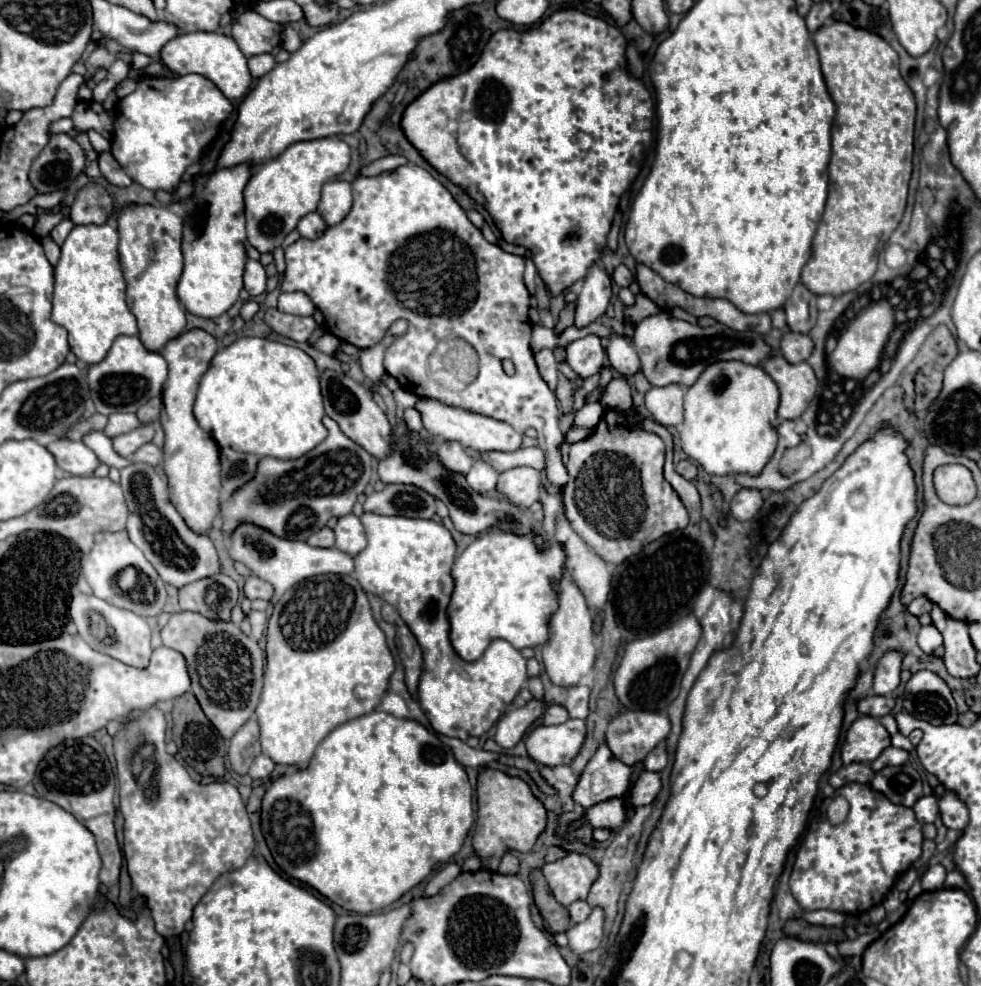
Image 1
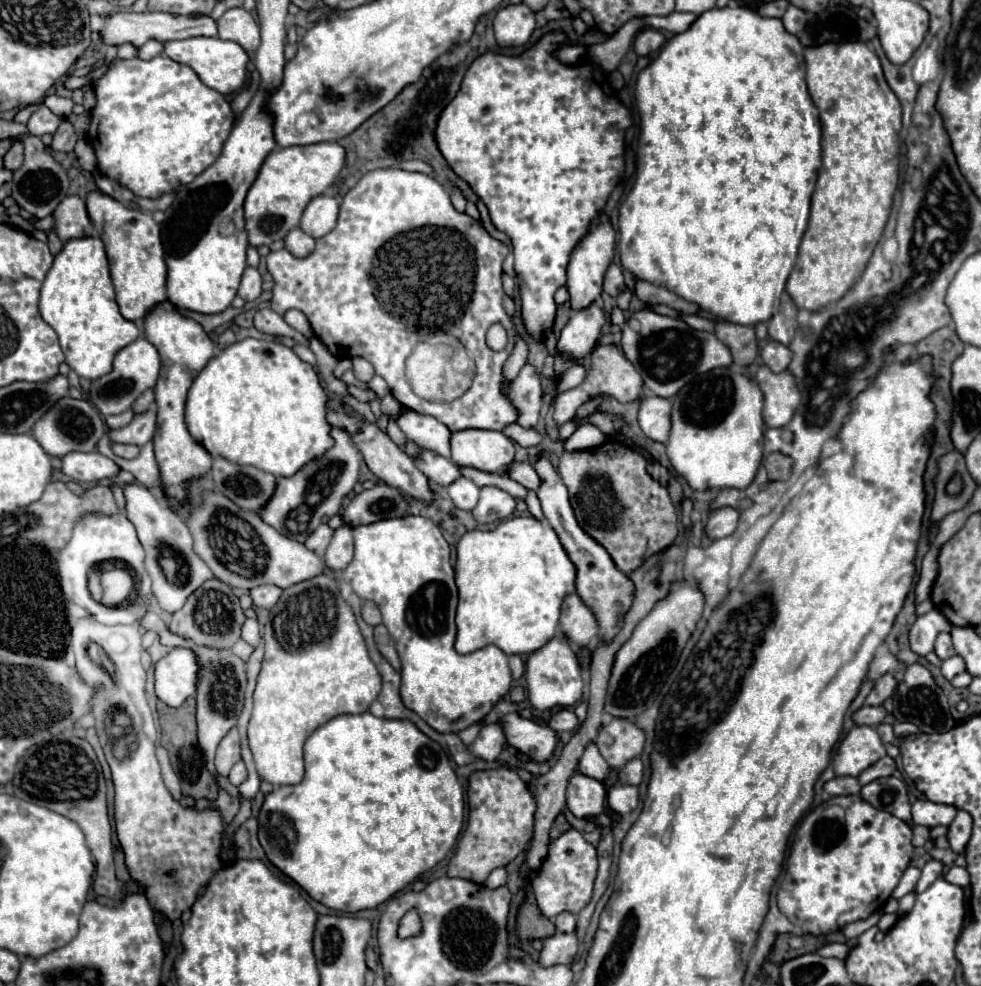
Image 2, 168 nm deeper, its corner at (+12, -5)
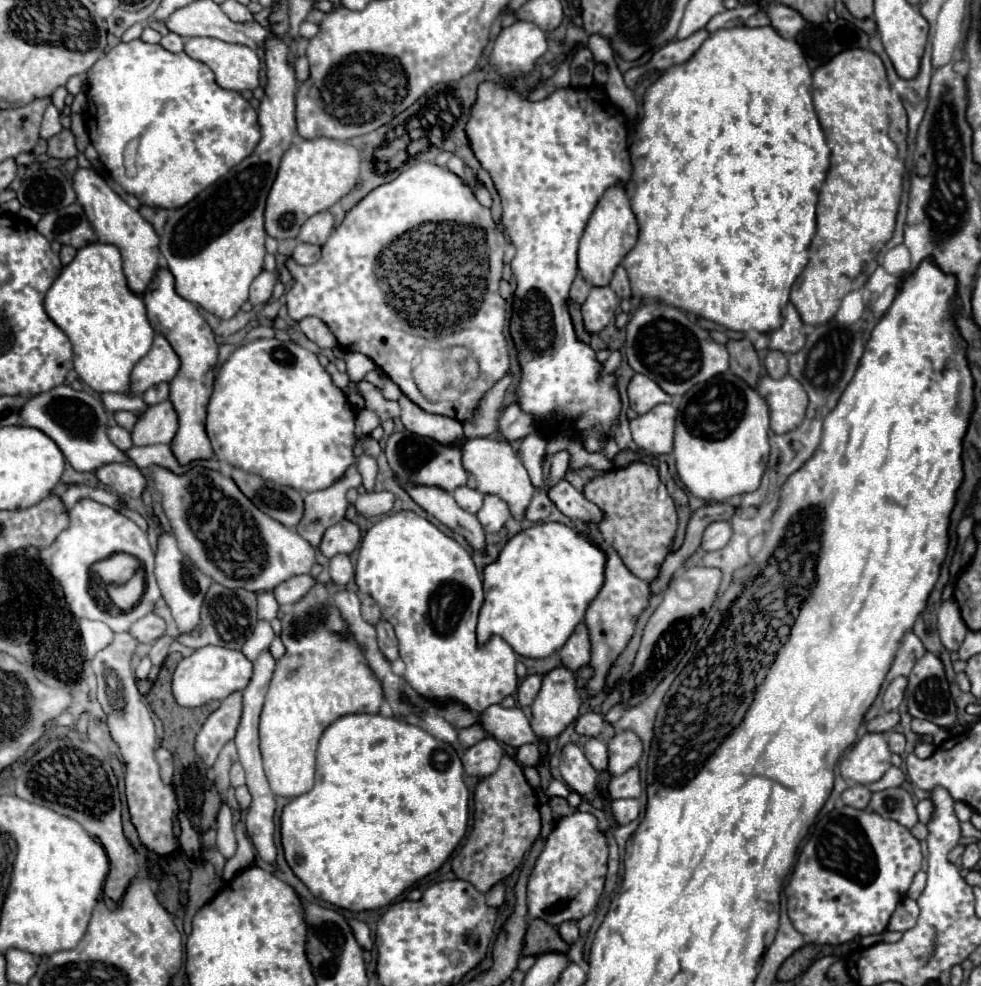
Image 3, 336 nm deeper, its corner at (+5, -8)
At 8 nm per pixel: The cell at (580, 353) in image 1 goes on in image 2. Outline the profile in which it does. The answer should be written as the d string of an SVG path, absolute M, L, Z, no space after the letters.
M598 301L574 311L568 325L562 329L562 335L558 339L558 351L576 359L588 355L596 347L596 339L604 321L604 309L598 305Z

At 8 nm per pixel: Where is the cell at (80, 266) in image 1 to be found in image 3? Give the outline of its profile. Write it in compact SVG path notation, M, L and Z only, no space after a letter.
M93 242L77 250L71 264L67 264L45 296L47 316L67 334L73 344L75 372L95 392L127 392L131 370L139 358L143 358L153 344L153 328L147 322L143 300L127 288L127 280L121 270L121 254L113 244Z

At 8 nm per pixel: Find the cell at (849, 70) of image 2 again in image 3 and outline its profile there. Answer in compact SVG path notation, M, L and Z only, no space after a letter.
M849 48L812 73L813 104L831 148L831 168L819 194L817 234L809 248L809 262L791 288L791 302L805 324L823 324L835 316L847 292L863 288L875 268L877 252L891 240L901 198L905 154L907 154L907 114L901 98L893 94L885 66L875 52Z

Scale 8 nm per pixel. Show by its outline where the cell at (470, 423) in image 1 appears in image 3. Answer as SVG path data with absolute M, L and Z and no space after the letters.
M493 438L465 440L463 442L463 468L475 476L477 486L483 494L497 494L499 498L503 498L509 504L513 518L517 518L517 520L523 518L535 488L531 486L529 474L523 468L517 452L511 448L511 444L507 440L493 440Z

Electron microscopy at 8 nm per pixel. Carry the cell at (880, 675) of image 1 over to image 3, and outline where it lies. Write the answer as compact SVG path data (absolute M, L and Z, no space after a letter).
M903 676L895 678L887 686L887 690L883 694L883 710L885 712L891 712L891 710L899 708L899 704L903 702L903 696L905 696L905 688L907 688L907 678L903 678Z

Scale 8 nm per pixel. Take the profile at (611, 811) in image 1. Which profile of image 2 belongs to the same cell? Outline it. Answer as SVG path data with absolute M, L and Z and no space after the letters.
M574 771L574 775L568 781L566 789L568 797L568 809L576 817L594 817L604 811L604 801L606 801L606 791L600 781L582 775L580 771Z

